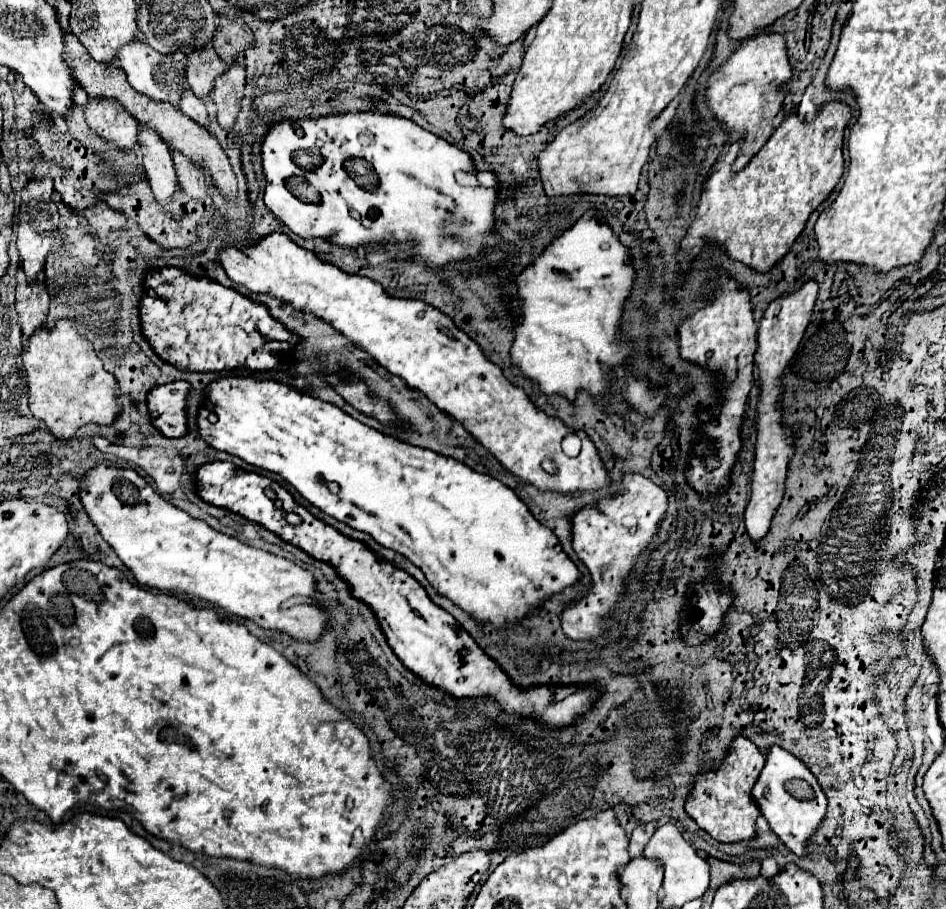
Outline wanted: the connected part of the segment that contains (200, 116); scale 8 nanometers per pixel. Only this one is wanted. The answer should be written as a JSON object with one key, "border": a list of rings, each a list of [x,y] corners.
{"border":[[[184,89],[184,95],[182,95],[182,101],[180,101],[180,111],[186,113],[190,119],[194,119],[196,123],[200,125],[208,125],[208,113],[206,113],[206,107],[204,103],[194,95],[192,89]]]}

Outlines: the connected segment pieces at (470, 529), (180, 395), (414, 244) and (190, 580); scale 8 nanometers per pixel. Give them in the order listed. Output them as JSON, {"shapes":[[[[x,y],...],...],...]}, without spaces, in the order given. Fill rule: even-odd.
{"shapes":[[[[220,377],[220,379],[212,381],[204,389],[204,403],[198,409],[198,431],[200,431],[202,439],[210,447],[214,447],[218,451],[226,451],[230,455],[236,455],[236,457],[244,459],[250,465],[256,465],[256,467],[268,469],[272,473],[278,473],[292,487],[296,487],[296,491],[306,501],[310,501],[314,507],[322,509],[324,513],[332,515],[334,519],[338,519],[342,523],[348,523],[350,527],[354,527],[358,531],[364,531],[364,533],[372,535],[382,547],[394,549],[394,551],[402,553],[404,557],[408,557],[416,567],[420,567],[424,571],[426,579],[434,585],[434,589],[440,595],[452,599],[458,607],[468,611],[476,621],[482,621],[482,623],[490,621],[496,627],[502,627],[508,621],[520,621],[532,609],[542,605],[542,601],[548,599],[552,593],[558,593],[564,587],[570,587],[570,585],[574,585],[580,579],[580,571],[576,569],[576,565],[568,559],[568,555],[564,555],[560,545],[554,545],[554,543],[558,543],[556,535],[552,535],[552,531],[548,531],[548,527],[540,525],[532,517],[528,507],[524,507],[524,503],[518,499],[518,495],[510,487],[506,487],[504,483],[500,483],[498,479],[494,479],[490,475],[484,475],[484,473],[478,473],[478,471],[470,469],[468,465],[464,465],[464,463],[460,463],[460,461],[456,461],[452,457],[438,455],[438,453],[434,453],[430,449],[414,447],[410,443],[400,441],[398,437],[384,435],[384,433],[380,433],[380,431],[376,431],[372,427],[366,427],[364,423],[360,423],[354,417],[350,417],[348,413],[344,413],[340,407],[336,407],[332,403],[326,403],[322,399],[316,399],[312,395],[306,395],[306,393],[302,393],[302,391],[290,387],[290,385],[284,385],[284,383],[278,383],[278,381],[270,381],[270,379],[260,381],[260,379],[254,379],[254,377]],[[328,483],[336,483],[338,485],[338,493],[332,493],[328,489]]],[[[172,381],[158,385],[148,393],[148,413],[152,425],[164,437],[186,435],[186,395],[190,385],[186,381]]],[[[342,113],[322,115],[316,119],[302,117],[300,121],[282,119],[270,125],[260,145],[260,153],[266,177],[264,203],[290,231],[300,237],[324,237],[344,247],[366,247],[380,243],[388,255],[396,255],[396,251],[412,251],[412,261],[424,261],[432,267],[442,267],[462,257],[478,259],[484,247],[494,247],[498,243],[498,235],[494,233],[494,207],[498,193],[494,173],[474,171],[468,153],[418,127],[406,117]],[[456,171],[476,173],[478,185],[458,185]],[[292,175],[300,175],[314,185],[320,193],[320,201],[302,203],[296,199],[284,185],[284,181]]],[[[96,463],[88,473],[82,475],[78,495],[80,503],[84,505],[84,511],[98,527],[100,535],[110,543],[110,547],[116,551],[120,561],[134,573],[140,585],[156,587],[160,591],[170,593],[184,593],[188,597],[200,597],[202,601],[218,605],[240,619],[252,619],[264,629],[286,631],[294,639],[316,641],[324,633],[328,615],[320,611],[312,601],[318,591],[310,571],[298,567],[296,563],[284,557],[254,549],[238,541],[236,537],[228,537],[212,529],[208,523],[190,517],[186,511],[164,501],[162,495],[156,493],[148,485],[148,481],[134,469],[120,469],[114,465]]]]}

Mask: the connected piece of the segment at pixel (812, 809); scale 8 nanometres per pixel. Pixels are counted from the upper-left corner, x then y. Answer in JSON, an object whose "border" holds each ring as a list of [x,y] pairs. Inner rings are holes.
{"border":[[[772,745],[768,755],[766,755],[766,765],[758,777],[758,781],[754,783],[752,789],[752,799],[756,801],[760,813],[764,815],[764,819],[768,821],[770,829],[780,837],[780,841],[798,857],[806,855],[806,847],[808,847],[808,839],[812,837],[812,831],[816,831],[816,827],[820,825],[820,821],[824,819],[824,811],[826,811],[826,795],[820,789],[816,777],[812,775],[812,771],[792,753],[788,753],[786,749]],[[788,779],[804,779],[812,785],[814,789],[814,799],[810,801],[800,801],[794,799],[786,789],[784,783]]]}

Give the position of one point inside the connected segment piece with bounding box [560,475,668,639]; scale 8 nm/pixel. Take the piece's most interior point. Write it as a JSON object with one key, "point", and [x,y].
{"point":[608,536]}

